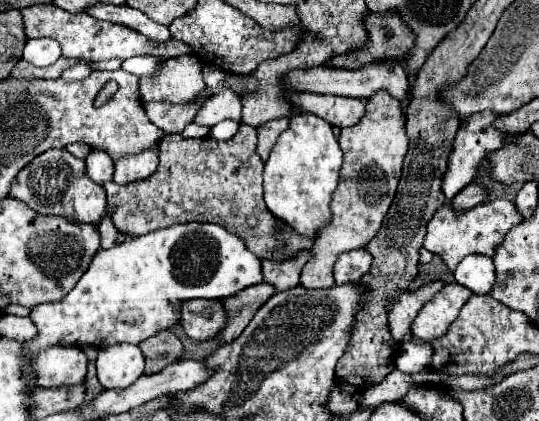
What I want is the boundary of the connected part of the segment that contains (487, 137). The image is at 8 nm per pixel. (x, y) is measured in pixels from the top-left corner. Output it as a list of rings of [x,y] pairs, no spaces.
[[[476,112],[468,118],[466,124],[460,126],[456,138],[454,138],[454,150],[450,154],[450,164],[448,164],[448,172],[444,176],[444,184],[442,184],[442,192],[446,194],[448,200],[452,200],[466,184],[472,182],[472,178],[476,176],[476,170],[480,166],[480,162],[486,158],[488,152],[494,152],[502,146],[504,142],[504,136],[502,132],[498,132],[494,126],[492,126],[492,120],[496,120],[500,114],[496,112]]]

